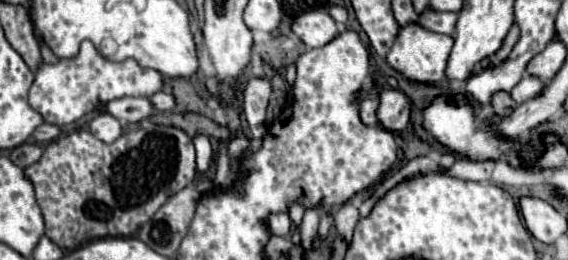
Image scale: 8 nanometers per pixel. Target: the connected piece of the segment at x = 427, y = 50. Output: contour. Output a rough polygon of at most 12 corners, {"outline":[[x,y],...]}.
{"outline":[[400,28],[386,60],[412,82],[446,80],[450,36]]}

